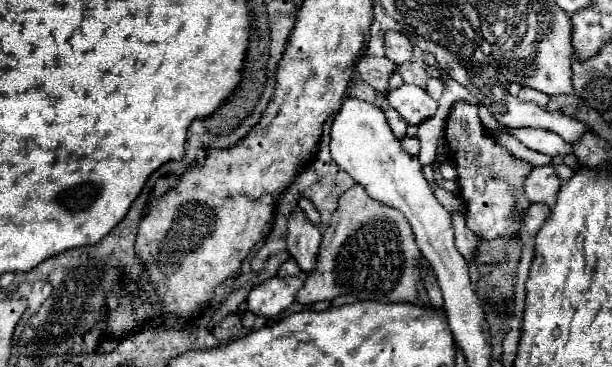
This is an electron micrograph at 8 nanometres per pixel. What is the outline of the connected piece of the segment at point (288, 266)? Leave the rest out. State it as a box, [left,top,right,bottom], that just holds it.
[278,260,304,278]

